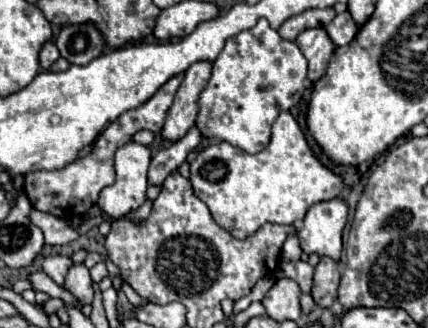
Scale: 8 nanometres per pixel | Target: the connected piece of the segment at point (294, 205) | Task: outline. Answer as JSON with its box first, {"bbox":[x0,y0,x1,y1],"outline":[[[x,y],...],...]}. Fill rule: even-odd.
{"bbox":[190,111,344,239],"outline":[[[284,111],[278,115],[274,127],[272,127],[272,139],[268,147],[264,147],[256,155],[248,155],[246,151],[230,145],[230,143],[216,143],[198,153],[198,157],[190,163],[190,183],[194,193],[210,207],[214,219],[218,225],[228,229],[234,237],[244,239],[252,233],[256,233],[264,223],[284,223],[292,225],[298,219],[304,219],[306,211],[320,201],[328,201],[340,195],[344,187],[344,179],[324,167],[320,159],[312,153],[298,121],[292,117],[292,113]]]}

